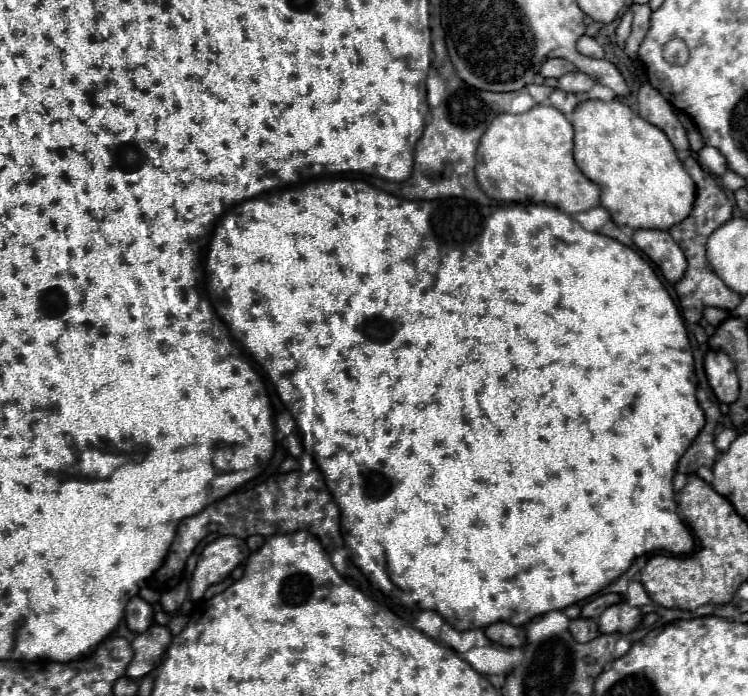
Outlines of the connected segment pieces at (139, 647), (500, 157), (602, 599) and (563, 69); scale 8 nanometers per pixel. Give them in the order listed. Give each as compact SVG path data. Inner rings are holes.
M152 625L146 633L140 633L132 641L134 659L128 665L126 675L130 679L142 679L162 663L162 653L170 647L172 635L162 625Z
M536 105L528 113L500 113L480 139L476 151L476 179L494 201L546 203L576 215L600 205L600 189L582 175L572 157L574 129L564 113L552 105Z
M618 593L600 595L600 597L592 599L590 603L586 603L586 605L582 607L582 615L584 615L584 617L590 617L590 619L598 619L604 609L608 609L610 605L616 605L616 603L620 603L620 601L622 601L622 597L620 597Z
M546 59L542 69L540 69L540 75L542 77L562 77L566 73L572 73L576 67L570 63L570 61L562 61L562 59Z

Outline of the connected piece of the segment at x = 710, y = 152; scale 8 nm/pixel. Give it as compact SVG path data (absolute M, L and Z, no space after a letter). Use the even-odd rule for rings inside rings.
M702 147L698 153L698 163L710 171L712 175L724 175L728 171L726 167L726 159L722 157L722 153L718 153L718 149L714 147Z

